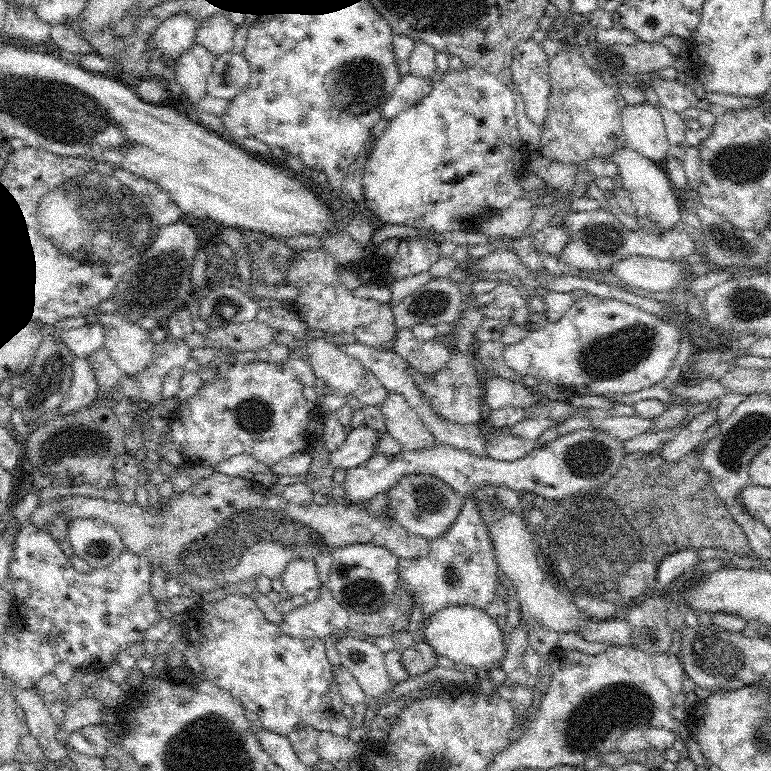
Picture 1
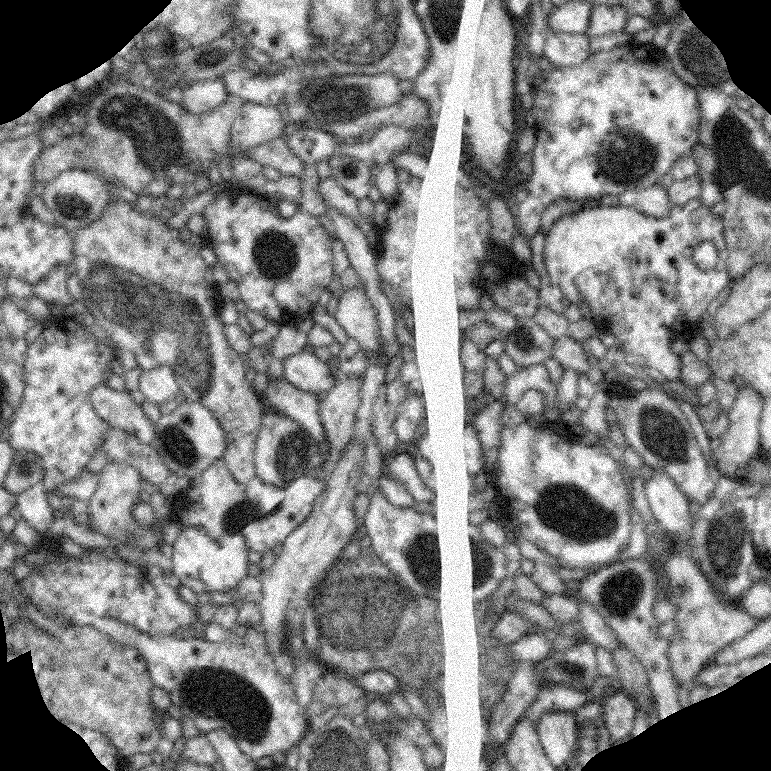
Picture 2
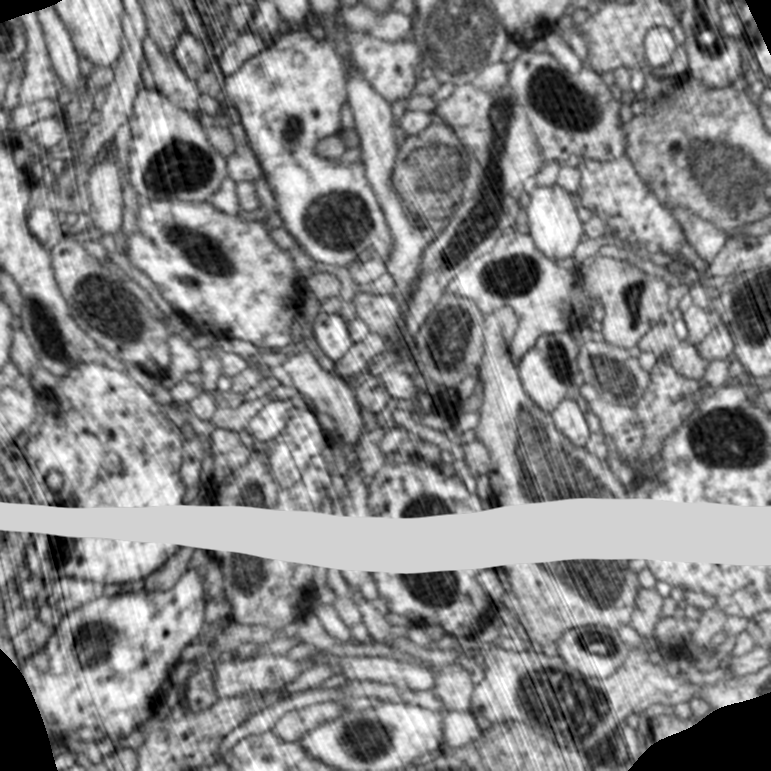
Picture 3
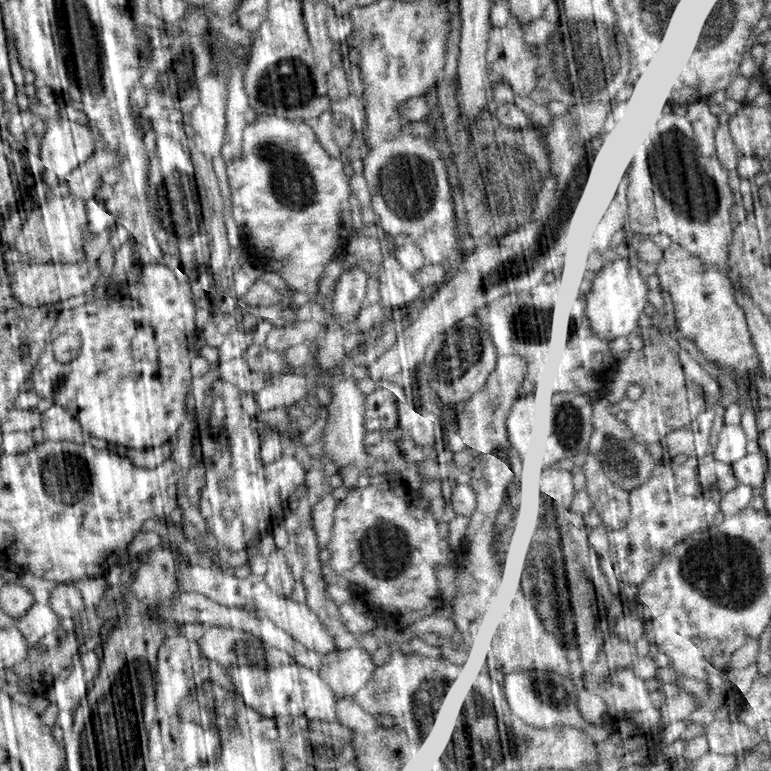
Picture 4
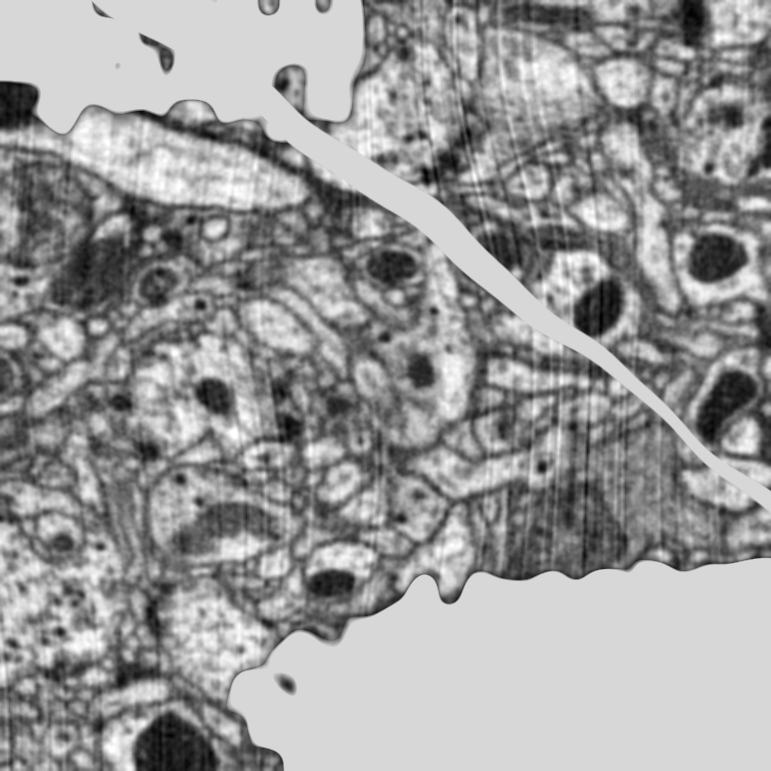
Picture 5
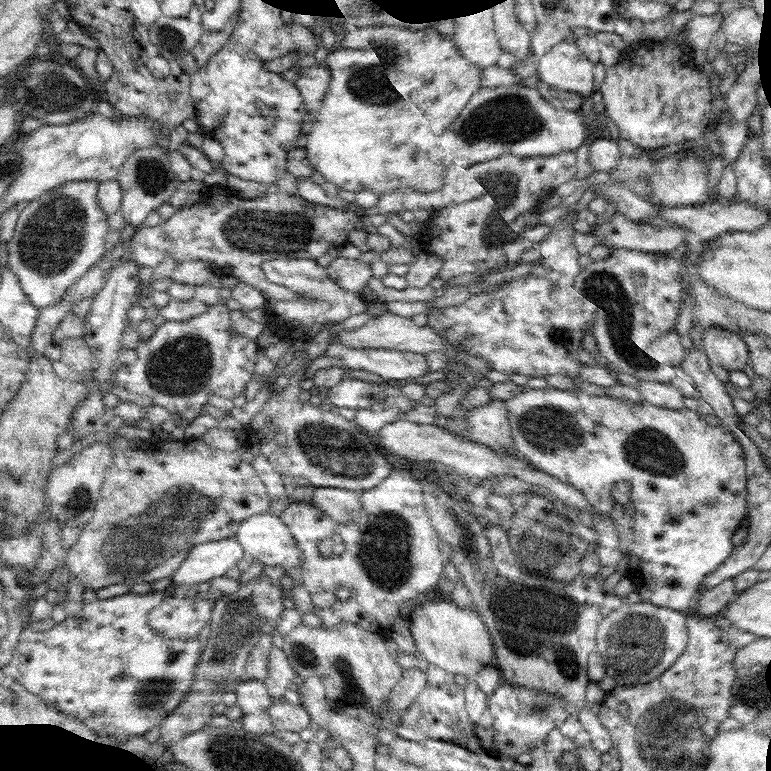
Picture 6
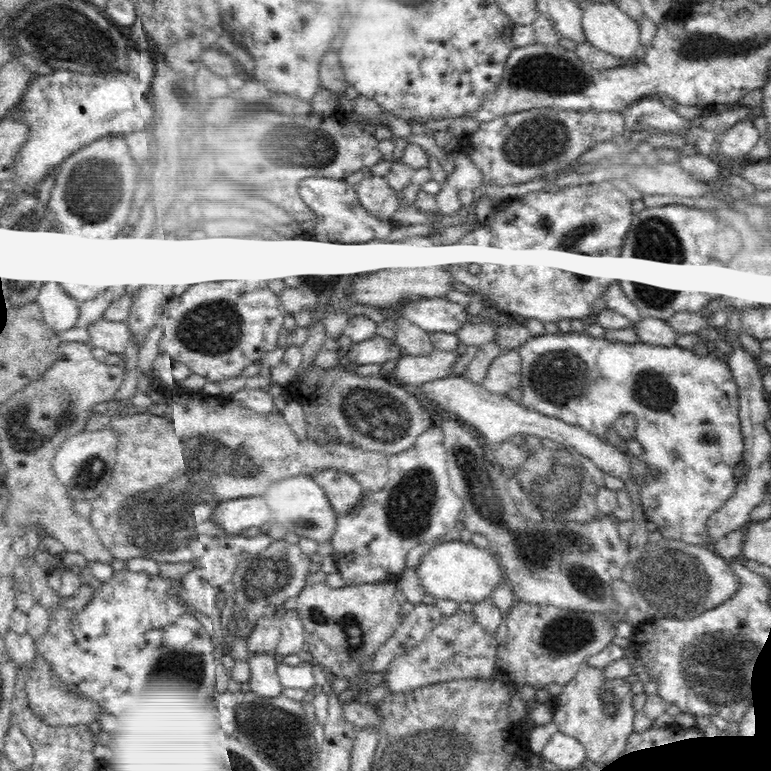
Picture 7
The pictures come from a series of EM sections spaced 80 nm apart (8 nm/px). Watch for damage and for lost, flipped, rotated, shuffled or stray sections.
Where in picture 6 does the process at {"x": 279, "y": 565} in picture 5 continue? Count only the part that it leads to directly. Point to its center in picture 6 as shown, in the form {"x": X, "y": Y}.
{"x": 212, "y": 560}

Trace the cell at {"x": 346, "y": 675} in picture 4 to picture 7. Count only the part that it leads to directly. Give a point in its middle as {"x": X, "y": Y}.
{"x": 111, "y": 337}

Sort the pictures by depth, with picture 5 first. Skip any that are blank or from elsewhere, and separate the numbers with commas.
5, 1, 2, 4, 3, 7, 6

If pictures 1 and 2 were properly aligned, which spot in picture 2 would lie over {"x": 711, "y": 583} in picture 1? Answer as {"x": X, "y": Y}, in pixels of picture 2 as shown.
{"x": 394, "y": 727}

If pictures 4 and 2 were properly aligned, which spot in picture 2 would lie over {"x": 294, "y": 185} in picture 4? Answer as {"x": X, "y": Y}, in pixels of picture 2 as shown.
{"x": 567, "y": 507}

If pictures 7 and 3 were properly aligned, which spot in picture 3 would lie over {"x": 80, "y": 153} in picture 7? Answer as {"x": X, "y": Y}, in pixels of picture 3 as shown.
{"x": 327, "y": 770}

